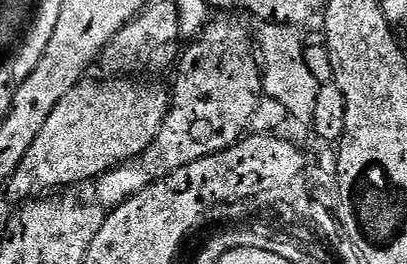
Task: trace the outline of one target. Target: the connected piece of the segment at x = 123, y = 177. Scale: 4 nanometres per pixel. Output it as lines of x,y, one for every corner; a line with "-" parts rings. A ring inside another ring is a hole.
213,20
188,45
189,47
184,47
176,67
177,83
171,86
169,114
153,143
133,161
126,162
96,179
96,201
102,207
122,206
129,198
148,189
154,182
160,182
161,179
179,172
179,168
187,168
187,164
195,164
195,160
203,160
212,154
230,150
250,133
253,117
263,97
263,70
255,53
255,38
251,30
237,22

